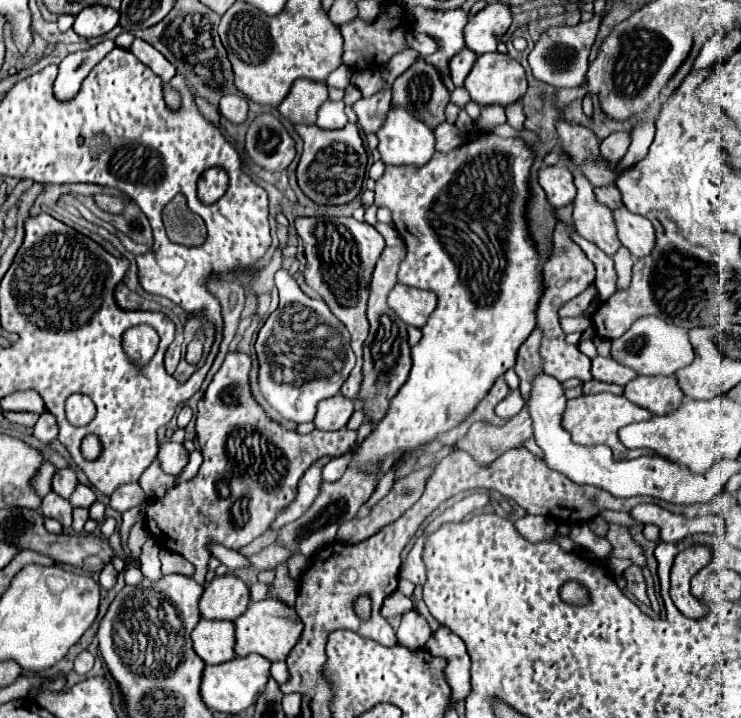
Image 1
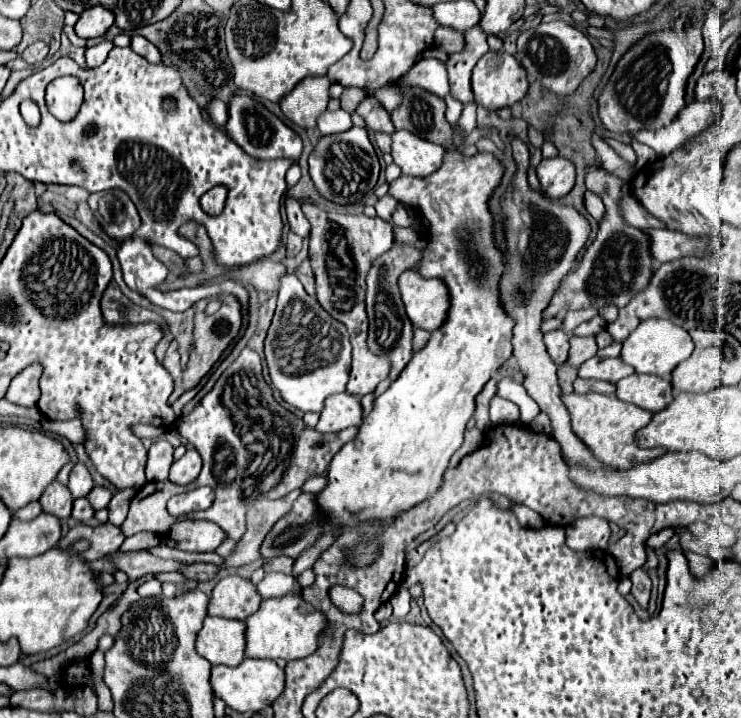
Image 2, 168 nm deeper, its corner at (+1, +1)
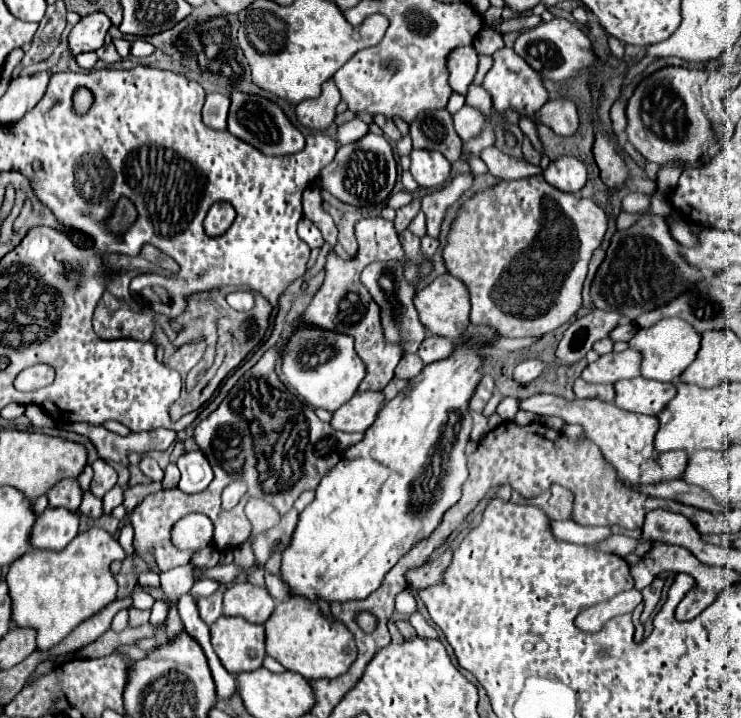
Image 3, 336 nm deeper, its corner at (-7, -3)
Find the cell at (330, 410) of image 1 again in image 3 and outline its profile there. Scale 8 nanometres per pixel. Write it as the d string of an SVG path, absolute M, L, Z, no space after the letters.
M357 392L333 412L331 426L341 432L365 432L383 406L383 392Z

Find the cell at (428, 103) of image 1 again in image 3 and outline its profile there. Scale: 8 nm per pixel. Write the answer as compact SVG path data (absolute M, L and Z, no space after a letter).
M447 110L421 112L409 124L409 136L415 148L439 150L449 162L455 162L461 156L461 138L453 128L453 120Z

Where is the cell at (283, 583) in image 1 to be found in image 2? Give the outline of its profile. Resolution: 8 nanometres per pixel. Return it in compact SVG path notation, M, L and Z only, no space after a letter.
M275 556L275 558L265 560L263 570L265 570L265 572L291 572L293 562L295 562L295 560L289 558L289 556Z

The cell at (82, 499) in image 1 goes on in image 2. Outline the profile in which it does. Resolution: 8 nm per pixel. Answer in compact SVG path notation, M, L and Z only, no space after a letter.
M95 486L91 492L89 492L89 502L91 502L91 506L95 508L95 510L101 510L101 508L105 508L107 504L109 504L109 500L113 498L113 492L111 490L107 490L107 488L103 488L103 486Z

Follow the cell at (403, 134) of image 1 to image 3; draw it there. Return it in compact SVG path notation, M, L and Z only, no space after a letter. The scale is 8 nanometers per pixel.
M413 148L411 154L411 174L421 188L441 188L449 180L451 164L439 151L417 150Z

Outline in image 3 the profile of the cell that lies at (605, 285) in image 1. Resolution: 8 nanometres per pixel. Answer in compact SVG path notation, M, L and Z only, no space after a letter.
M487 148L481 152L481 160L487 164L487 168L503 178L503 180L515 180L515 178L525 178L525 176L537 176L541 174L541 166L533 166L533 164L527 164L523 160L517 160L517 158L511 158L503 152L499 152L497 148Z

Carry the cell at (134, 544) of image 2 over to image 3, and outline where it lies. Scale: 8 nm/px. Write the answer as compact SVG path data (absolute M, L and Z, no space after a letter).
M91 528L77 534L73 542L59 552L29 550L17 558L7 572L9 596L13 600L11 622L19 628L37 630L37 648L49 650L59 644L77 624L95 616L115 600L117 580L113 578L109 564L113 560L125 560L127 554L113 538L101 528Z

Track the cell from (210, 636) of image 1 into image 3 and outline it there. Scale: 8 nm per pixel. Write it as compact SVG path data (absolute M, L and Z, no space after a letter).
M221 616L211 624L211 644L227 672L247 672L263 664L265 630L243 618Z

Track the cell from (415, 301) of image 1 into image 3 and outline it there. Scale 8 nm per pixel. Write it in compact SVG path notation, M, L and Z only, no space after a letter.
M451 274L437 276L429 286L425 286L423 290L419 290L415 294L415 308L419 312L421 324L431 334L449 338L453 342L457 342L463 336L465 328L471 324L469 322L469 310L471 310L471 306L469 306L469 292L467 292L465 286L461 286L461 280L457 280Z

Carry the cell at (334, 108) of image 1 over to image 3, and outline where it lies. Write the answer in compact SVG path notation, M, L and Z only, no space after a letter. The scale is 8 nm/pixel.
M353 118L341 126L337 126L337 142L339 144L351 144L351 142L357 142L361 136L367 134L367 124L359 118Z

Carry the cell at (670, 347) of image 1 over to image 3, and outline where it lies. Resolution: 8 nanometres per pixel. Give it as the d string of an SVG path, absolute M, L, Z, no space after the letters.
M665 318L657 324L653 324L651 328L639 330L629 340L629 348L637 350L641 354L641 376L653 378L659 382L671 382L695 360L699 342L701 342L701 336L689 324L685 324L685 320Z

